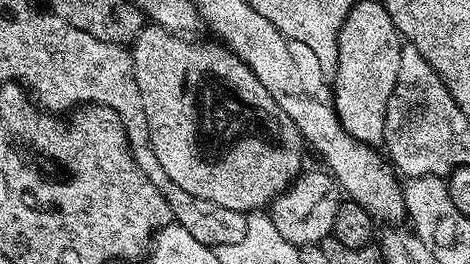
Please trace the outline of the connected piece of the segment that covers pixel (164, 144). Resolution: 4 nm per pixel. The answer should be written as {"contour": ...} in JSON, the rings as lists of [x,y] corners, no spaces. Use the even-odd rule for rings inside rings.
{"contour":[[[149,23],[139,31],[139,35],[133,41],[131,46],[133,70],[135,71],[135,83],[139,83],[139,91],[143,99],[143,111],[147,115],[148,148],[151,150],[153,157],[159,159],[159,167],[163,167],[163,171],[167,171],[167,179],[171,179],[171,183],[183,187],[183,191],[187,191],[187,195],[207,199],[219,207],[231,207],[231,211],[239,211],[246,215],[254,211],[264,210],[298,178],[299,172],[302,170],[301,152],[306,152],[307,145],[302,140],[299,127],[287,117],[278,103],[275,103],[275,99],[271,97],[270,92],[255,77],[247,62],[241,62],[232,50],[226,48],[224,44],[208,45],[205,41],[193,40],[197,39],[186,39],[184,36],[162,29],[159,25]]]}

